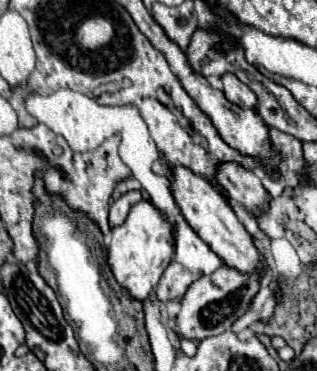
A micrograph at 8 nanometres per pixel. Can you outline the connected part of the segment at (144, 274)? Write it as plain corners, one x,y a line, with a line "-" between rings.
140,200
132,206
126,220
112,230
110,242
110,268
122,288
136,300
144,300
148,292
160,282
162,272
168,268
174,254
174,224
150,200

